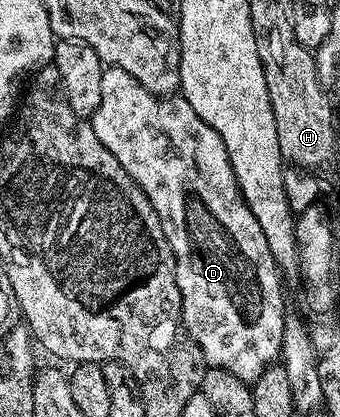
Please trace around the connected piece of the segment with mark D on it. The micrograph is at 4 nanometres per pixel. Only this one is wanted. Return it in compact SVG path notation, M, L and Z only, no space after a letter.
M110 65L101 70L99 103L97 109L91 114L91 120L93 120L91 121L91 128L95 131L99 143L103 143L103 147L107 151L111 151L111 155L115 155L115 159L119 159L121 168L125 169L131 180L145 192L145 198L151 203L153 210L157 212L157 218L163 227L163 235L173 252L177 275L177 293L181 302L181 319L186 333L200 347L204 364L227 371L231 375L238 377L240 381L254 382L268 365L276 362L281 356L281 340L283 339L287 309L285 309L284 299L281 298L280 279L282 280L282 278L279 276L279 270L273 263L273 256L267 247L263 229L259 227L255 215L251 215L247 203L241 197L237 180L231 171L229 156L223 147L223 139L219 139L216 131L207 123L203 123L203 119L199 119L199 115L195 115L191 103L187 103L184 97L165 95L159 98L156 93L148 93L136 79L131 75L127 75L127 71L123 71L117 65Z

